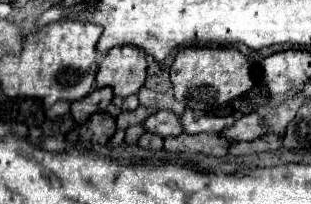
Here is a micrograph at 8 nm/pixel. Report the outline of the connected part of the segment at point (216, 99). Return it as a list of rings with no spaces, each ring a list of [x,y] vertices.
[[[186,46],[180,48],[170,66],[170,80],[174,84],[174,96],[192,110],[204,112],[206,106],[226,104],[252,86],[250,62],[238,48],[218,48],[218,46]]]

